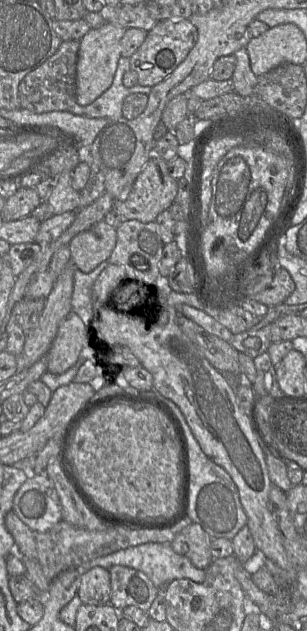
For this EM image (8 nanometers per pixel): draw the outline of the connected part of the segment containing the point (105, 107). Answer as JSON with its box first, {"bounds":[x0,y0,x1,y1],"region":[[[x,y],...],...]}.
{"bounds":[68,56,152,120],"region":[[[121,56],[109,89],[87,106],[81,106],[75,102],[73,106],[69,107],[68,112],[88,118],[104,118],[107,120],[123,118],[122,104],[124,99],[132,93],[149,95],[152,88],[139,84],[130,88],[124,86],[123,76],[128,70],[130,70],[130,58]]]}

